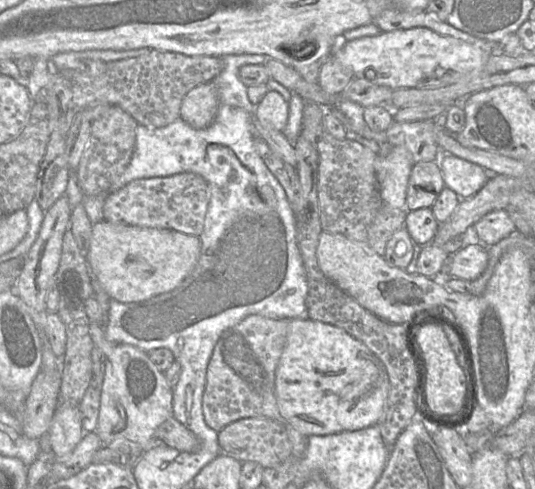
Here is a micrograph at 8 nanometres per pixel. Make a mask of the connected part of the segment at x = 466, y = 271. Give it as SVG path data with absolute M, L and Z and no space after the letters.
M467 242L460 250L450 256L444 275L474 281L479 278L488 265L488 247L481 243Z

